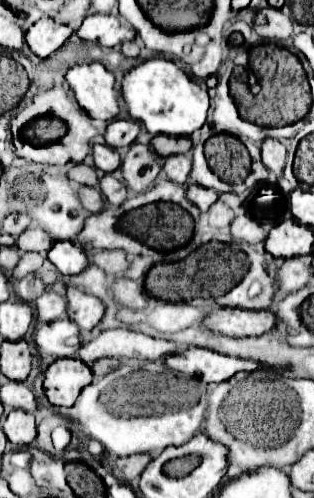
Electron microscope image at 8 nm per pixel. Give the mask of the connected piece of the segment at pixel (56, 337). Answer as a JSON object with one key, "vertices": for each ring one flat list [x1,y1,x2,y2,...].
{"vertices":[[64,318,50,324,40,324,34,342,40,354,50,354,56,358,72,358,80,348,80,330,78,326]]}

